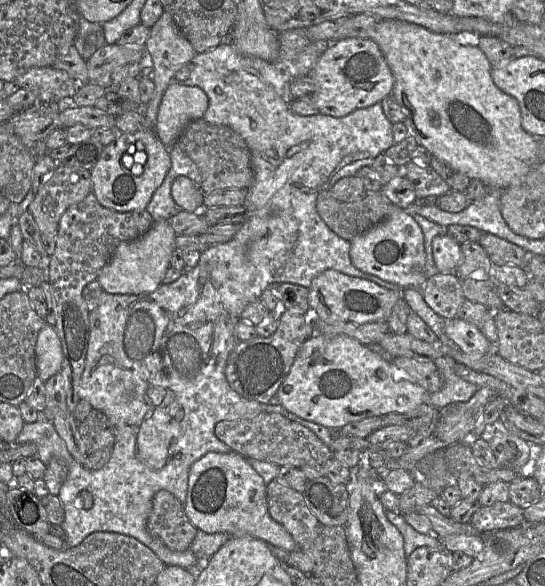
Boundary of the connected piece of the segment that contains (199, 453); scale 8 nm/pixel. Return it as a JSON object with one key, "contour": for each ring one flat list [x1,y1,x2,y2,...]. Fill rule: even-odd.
{"contour":[[295,28,281,31,278,33,278,40,279,57,275,62,267,62,260,58,242,55,231,43,222,43,206,52,196,53,192,60,194,70,190,77,182,82,183,85,197,86,201,88,208,96,208,108,202,117,204,120,213,124,229,126,238,132,247,143,251,155,251,167,254,173,254,181,247,189,247,194,243,203,243,206,247,211,247,219,245,222,241,225,240,229,230,241,208,246,203,252,201,252,198,264,192,269,185,269,176,281,169,284,161,284,160,287,154,292,142,293,138,295,110,294,103,290,98,306,89,313,90,338,85,359,85,367,79,386,79,398,88,401,94,409,102,411,111,423,115,435,115,442,112,447,112,453,109,461,98,470,86,469,69,453,64,440,59,436,53,423,44,414,40,413,35,422,24,423,20,434,16,438,16,444,36,444,37,451,35,456,37,456,45,465,48,465,51,459,56,459,66,467,67,476,61,486,58,497,61,500,65,510,65,519,60,526,65,531,64,541,69,547,79,545,93,532,115,532,136,538,141,543,149,547,165,563,165,565,176,565,187,569,192,568,197,563,197,558,192,550,188,549,186,551,175,551,168,548,161,540,151,535,147,528,147,520,152,511,152,500,156,492,162,489,167,490,181,503,185,504,188,490,189,471,192,464,208,452,229,453,232,451,227,444,222,442,215,435,215,425,218,422,223,420,249,418,265,411,265,404,246,399,234,391,230,387,225,376,225,367,228,357,236,344,239,342,235,334,235,328,241,318,241,313,244,308,250,303,260,299,263,291,271,284,292,283,309,288,312,280,317,275,328,269,333,269,349,276,370,280,380,286,383,286,384,288,386,287,386,289,401,292,402,297,402,292,405,288,386,282,375,275,364,273,352,264,350,259,351,242,339,237,335,232,333,232,320,217,317,211,317,197,322,191,330,190,330,188,343,177,356,175,356,172,360,168,364,166,371,166,372,162,379,154,384,153,395,144,392,132,393,123,391,123,384,114,381,102,367,108,357,109,344,117,332,117,324,114,301,116,292,112,290,108,290,104,293,99,290,91,291,82,295,78,310,75,318,59,332,45,332,42,310,41,305,34,305,28],[81,491,88,491,92,495,93,504,89,509,84,508]]}

